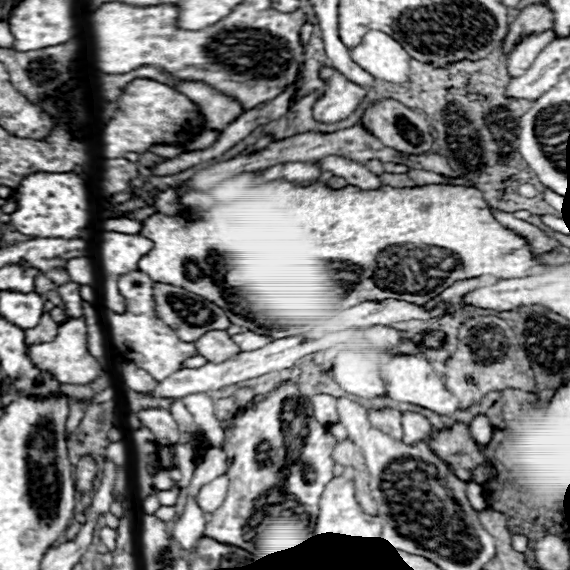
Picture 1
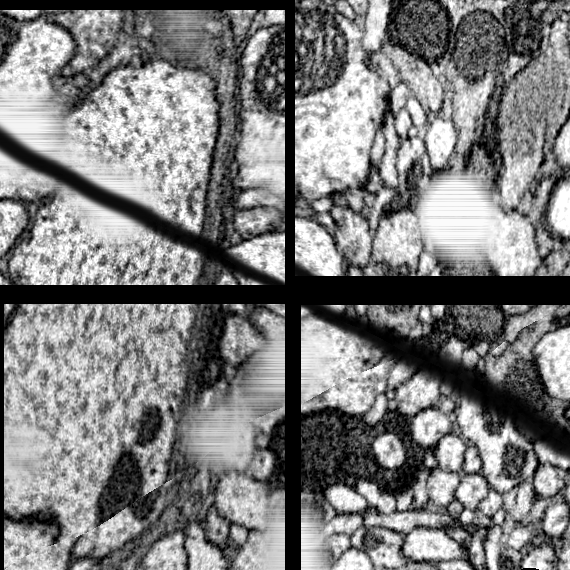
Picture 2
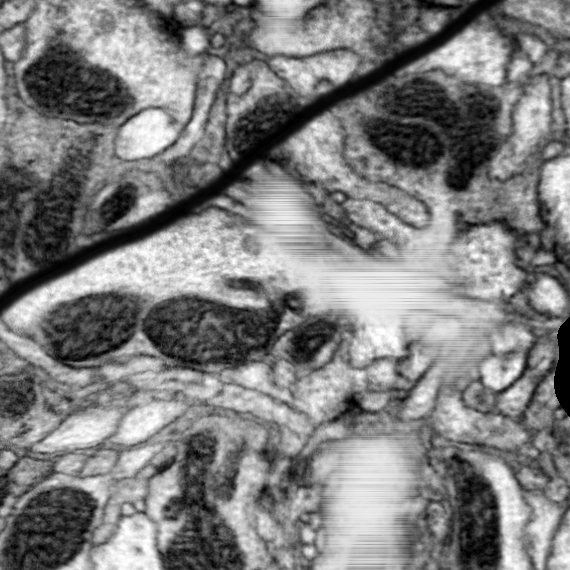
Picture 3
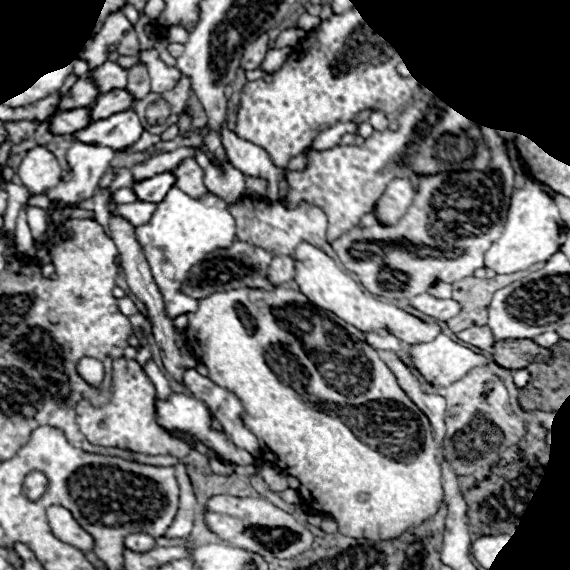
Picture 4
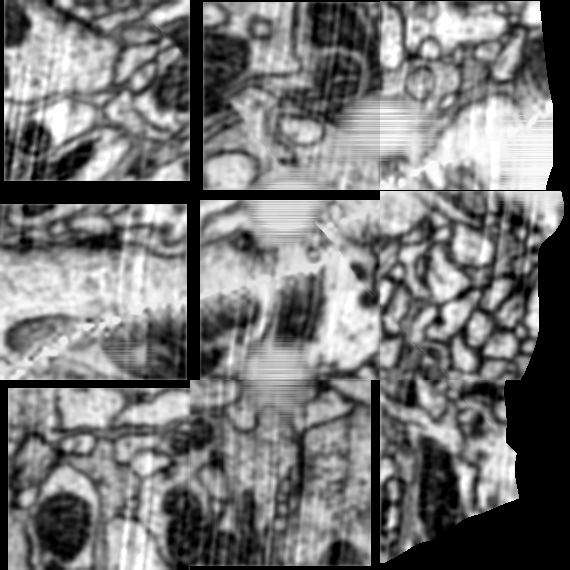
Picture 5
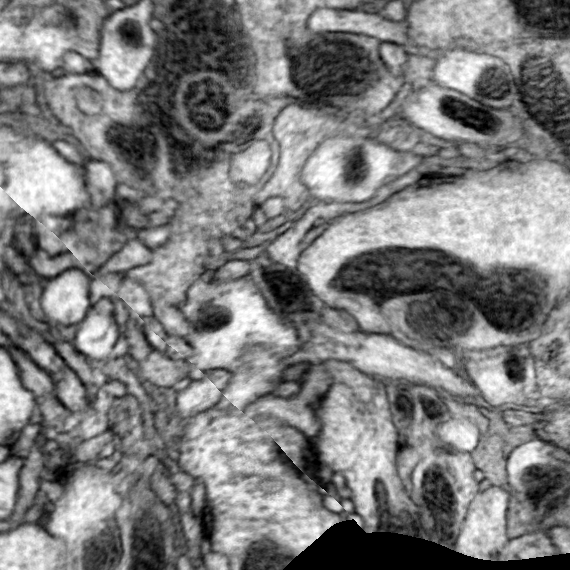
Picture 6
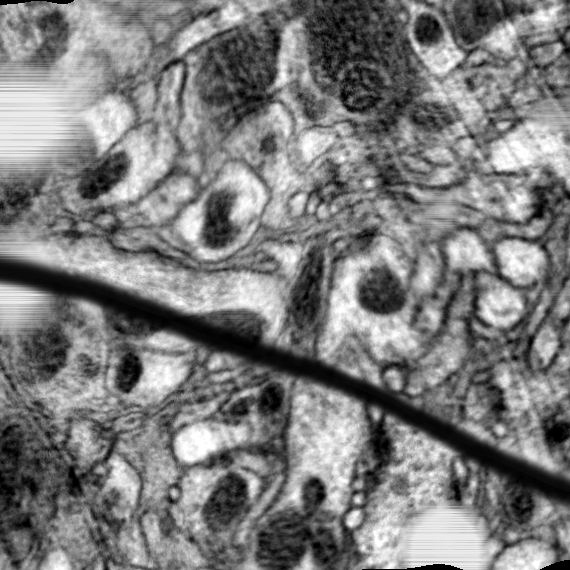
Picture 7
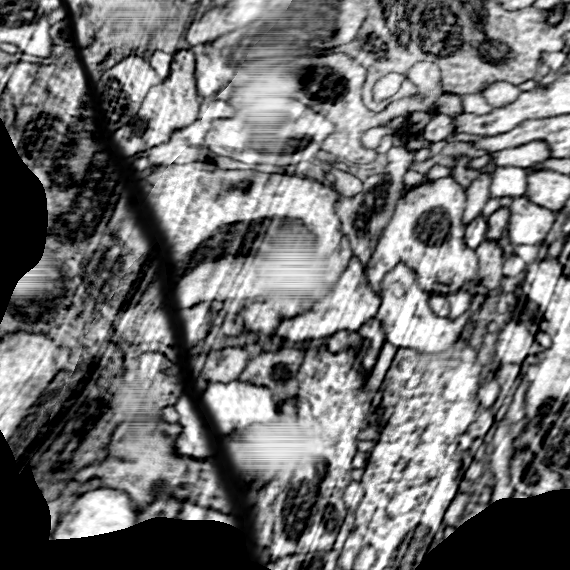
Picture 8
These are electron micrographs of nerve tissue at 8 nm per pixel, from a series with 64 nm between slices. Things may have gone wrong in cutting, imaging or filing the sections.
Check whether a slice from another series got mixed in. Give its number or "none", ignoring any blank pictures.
2

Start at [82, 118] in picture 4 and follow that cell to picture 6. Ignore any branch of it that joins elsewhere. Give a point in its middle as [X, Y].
[37, 350]

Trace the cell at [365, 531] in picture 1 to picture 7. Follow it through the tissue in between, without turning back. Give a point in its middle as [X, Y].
[172, 550]

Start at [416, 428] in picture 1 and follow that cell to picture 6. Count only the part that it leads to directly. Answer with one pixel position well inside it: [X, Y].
[517, 418]

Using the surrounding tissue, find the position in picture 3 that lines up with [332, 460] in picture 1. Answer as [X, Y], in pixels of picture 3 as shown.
[147, 500]

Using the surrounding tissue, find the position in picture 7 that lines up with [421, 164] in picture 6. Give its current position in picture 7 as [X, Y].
[153, 236]

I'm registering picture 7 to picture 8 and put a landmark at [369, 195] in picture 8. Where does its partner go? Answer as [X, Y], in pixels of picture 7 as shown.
[305, 262]

